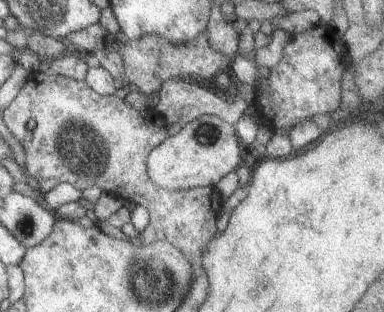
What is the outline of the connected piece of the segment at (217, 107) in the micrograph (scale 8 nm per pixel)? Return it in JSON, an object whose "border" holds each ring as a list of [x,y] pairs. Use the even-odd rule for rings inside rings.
{"border":[[[178,78],[164,81],[156,97],[157,101],[153,105],[153,109],[162,114],[167,125],[172,123],[188,124],[199,116],[211,114],[219,116],[223,121],[234,126],[250,106],[243,97],[237,94],[235,94],[235,97],[233,97],[229,103],[225,101],[225,99],[218,97],[217,94],[209,91],[209,89],[205,89],[193,83],[187,83],[187,81]]]}

